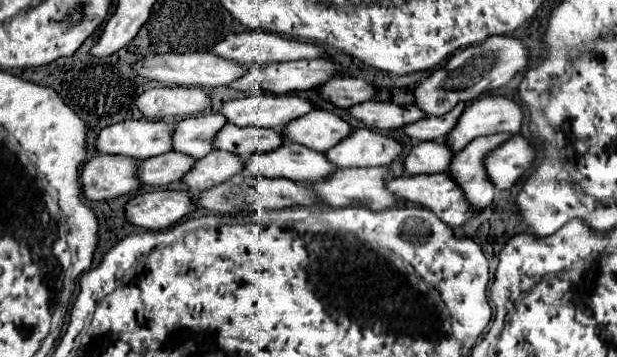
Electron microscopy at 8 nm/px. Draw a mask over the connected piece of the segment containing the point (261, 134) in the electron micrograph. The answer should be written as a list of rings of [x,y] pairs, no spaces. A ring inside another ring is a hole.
[[[231,123],[221,127],[213,137],[213,147],[221,151],[229,151],[247,159],[253,151],[269,151],[279,147],[281,139],[277,139],[275,129],[259,129],[259,127],[233,127]]]

